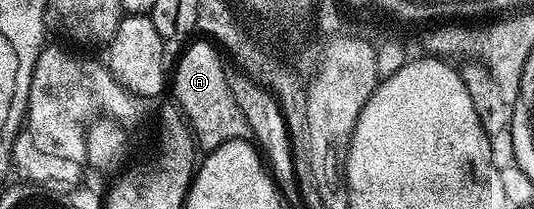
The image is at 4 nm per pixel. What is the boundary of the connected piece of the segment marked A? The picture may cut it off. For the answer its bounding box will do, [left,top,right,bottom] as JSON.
[173,38,251,153]

